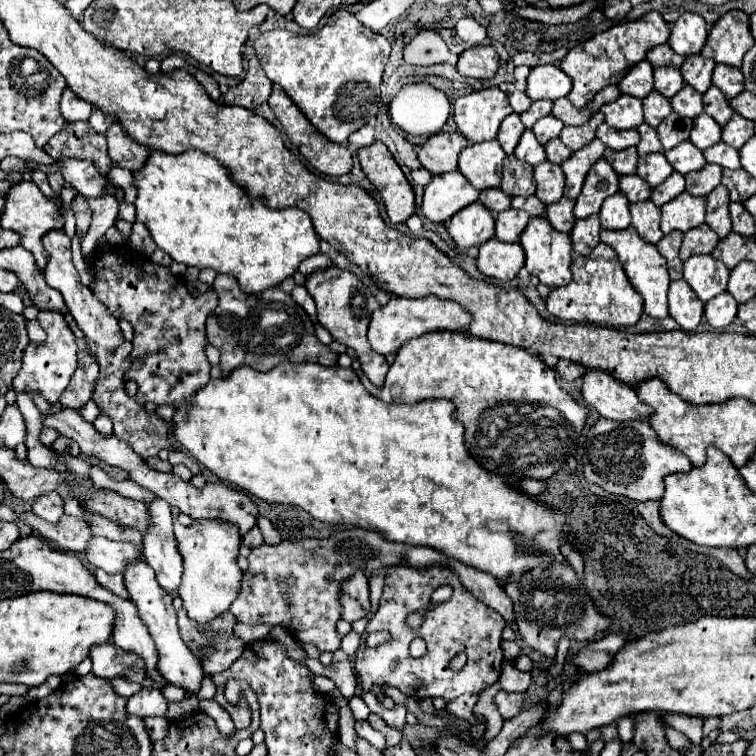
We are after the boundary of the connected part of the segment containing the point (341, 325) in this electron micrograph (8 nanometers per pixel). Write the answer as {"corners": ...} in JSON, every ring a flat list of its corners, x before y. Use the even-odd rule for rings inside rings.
{"corners":[[333,265,333,267,315,269,313,273,309,273,307,281,305,281,305,289,315,299,317,321,331,331,335,341,343,343,345,347,349,347,357,353,363,373,369,377,371,383,381,387,383,379,389,371,389,365,387,365,385,357,375,353,371,349,369,341,367,341,367,325,369,325,369,319,371,319,371,311,381,307,379,301,375,299,375,295,369,291,369,287,355,273,339,269,339,267]]}

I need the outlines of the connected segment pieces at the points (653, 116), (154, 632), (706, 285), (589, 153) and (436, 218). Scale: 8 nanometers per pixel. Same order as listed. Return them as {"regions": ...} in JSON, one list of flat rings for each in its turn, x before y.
{"regions":[[[651,91,643,99,643,109,645,109,645,123,649,123,651,127,659,127,659,123,673,111,669,99,663,97,659,91]],[[145,561,137,563,135,567,127,567,123,577,125,577,125,587,129,591,129,597,137,603,139,617,143,619,143,623,151,631,151,637,153,637,153,641,157,645,157,651,159,651,157,669,159,669,159,673,167,679,167,683,171,683,175,687,181,687,185,693,197,695,199,689,201,689,201,683,205,679,205,673,203,673,201,659,197,659,189,651,189,647,183,643,183,639,179,637,177,615,175,615,175,609,171,607,173,597,159,587,159,583,155,579,155,573,151,571,151,567]],[[693,255,685,261,683,279,691,285,697,297,707,303,709,299,725,291,729,269,711,255]],[[593,139,589,145,585,145,583,149,575,151,567,161,561,163,561,169,567,177,567,185,565,185,565,197,577,199,577,195,581,193,585,175,589,171,589,167,603,157,605,151,605,143,599,139]],[[459,171,433,175,429,185,425,187,421,211,433,223,445,223,459,209,475,203,479,199,479,191,467,183,467,179]]]}

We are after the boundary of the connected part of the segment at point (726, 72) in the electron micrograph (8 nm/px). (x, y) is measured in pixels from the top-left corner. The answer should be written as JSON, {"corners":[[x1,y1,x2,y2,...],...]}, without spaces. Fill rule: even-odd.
{"corners":[[717,65,713,71,713,85,719,87,727,99,731,99,745,89,743,73,741,69,731,67,731,65]]}

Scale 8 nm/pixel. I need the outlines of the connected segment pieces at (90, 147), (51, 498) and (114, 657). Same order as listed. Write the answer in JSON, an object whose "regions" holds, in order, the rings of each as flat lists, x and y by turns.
{"regions":[[[89,121,65,123,63,131,53,135,49,143,43,147,53,159,73,157,73,159,89,159,95,163,101,175,107,175,111,165,107,153,107,139,103,133,97,133]],[[57,493,41,495,33,501,33,513,49,523,57,523,63,515,63,499]],[[110,641,101,645,93,645,89,657,93,661,91,671,97,677,113,679,113,677,121,675,121,677,127,677,137,683,141,683,145,679,143,661,134,653,125,652]]]}

